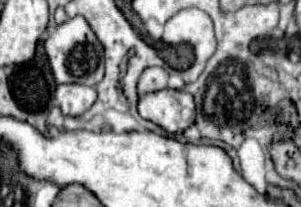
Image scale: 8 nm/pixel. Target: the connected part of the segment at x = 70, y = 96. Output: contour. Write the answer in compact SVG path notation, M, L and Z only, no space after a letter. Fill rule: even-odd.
M62 84L56 88L56 100L64 116L80 116L96 102L96 88L84 84Z

